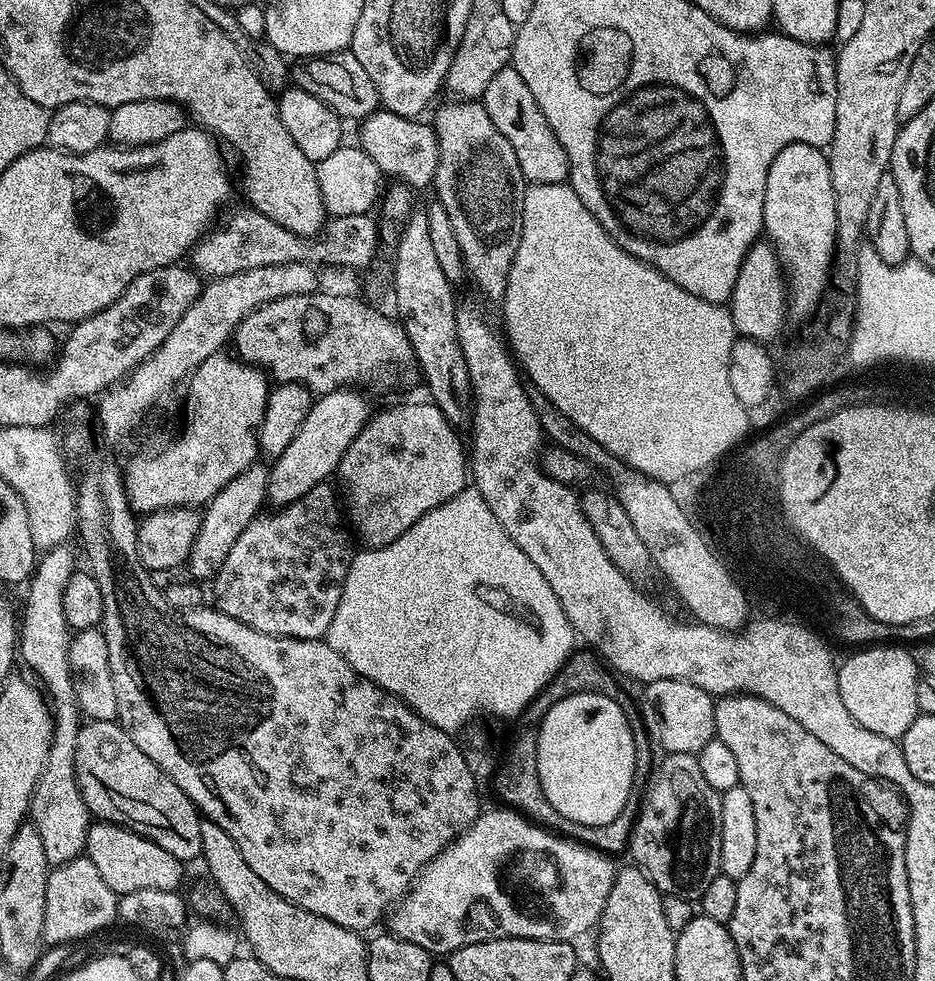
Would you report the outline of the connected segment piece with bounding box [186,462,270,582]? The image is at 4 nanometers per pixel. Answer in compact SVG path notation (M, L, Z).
M263 462L251 464L206 505L200 519L198 538L194 542L192 553L188 555L186 565L187 571L192 571L190 576L193 581L211 581L222 566L222 562L226 562L226 554L230 554L234 542L238 542L242 530L246 530L246 526L250 526L250 522L261 515L262 508L259 508L259 504L265 503L268 495L269 471L267 463L265 465Z

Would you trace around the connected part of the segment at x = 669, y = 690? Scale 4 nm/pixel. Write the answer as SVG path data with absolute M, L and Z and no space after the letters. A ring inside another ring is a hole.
M659 680L643 685L640 700L638 696L638 714L644 720L648 738L653 745L669 752L691 752L702 750L706 742L716 735L714 726L714 697L706 690L698 690L690 682L681 680Z

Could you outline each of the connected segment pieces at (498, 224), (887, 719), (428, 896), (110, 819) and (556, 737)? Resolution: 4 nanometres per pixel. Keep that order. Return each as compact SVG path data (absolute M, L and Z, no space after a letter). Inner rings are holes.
M462 100L444 104L436 112L434 127L436 141L440 151L440 165L436 168L434 181L435 199L450 217L450 226L458 237L458 246L462 246L464 271L467 279L488 300L503 301L510 266L522 238L522 202L526 181L522 166L518 166L518 157L514 155L510 142L498 134L498 126L490 122L483 103L475 100Z
M864 646L853 651L856 653L838 668L838 690L842 694L842 702L846 702L846 710L850 710L866 730L874 730L874 734L882 734L895 741L910 730L918 715L918 660L904 648L907 647Z
M507 807L492 808L481 811L476 821L468 827L468 829L457 836L452 843L442 849L438 855L424 867L416 881L412 883L408 893L404 896L399 904L395 905L390 912L390 921L392 920L391 935L402 938L406 942L414 942L414 946L422 946L422 950L433 954L451 954L456 952L462 946L470 946L478 942L486 942L487 940L497 940L505 936L506 938L530 938L531 940L566 940L575 941L574 938L583 934L583 932L591 933L593 929L599 925L602 918L602 910L606 910L606 898L610 898L610 886L614 886L614 878L618 871L617 865L612 865L607 855L597 852L595 848L587 843L575 844L575 839L561 838L555 832L533 822L529 817ZM520 896L544 896L544 908L548 913L532 912L532 908Z
M116 720L81 723L76 747L76 780L89 813L97 821L120 824L162 846L182 862L202 853L202 819L195 806L174 782L138 746Z
M575 692L566 698L562 698L556 705L550 707L550 712L542 718L538 731L535 733L537 740L537 768L534 775L540 781L540 785L544 791L544 798L554 811L562 814L562 818L574 822L581 829L591 830L598 826L606 826L610 822L614 822L614 818L618 818L618 814L622 814L622 810L626 806L626 796L630 794L634 783L630 778L630 742L632 741L632 735L630 734L630 722L628 718L629 713L623 712L615 700L606 698L597 692Z

